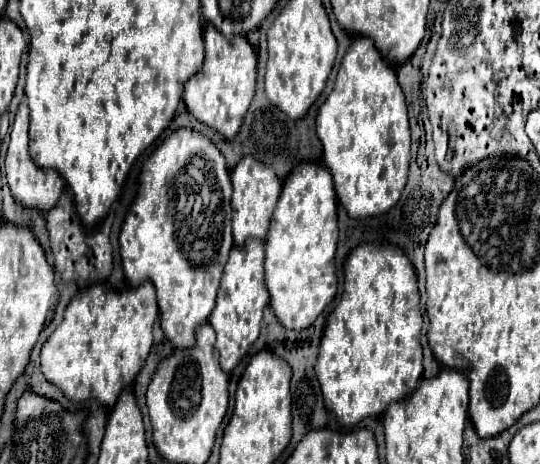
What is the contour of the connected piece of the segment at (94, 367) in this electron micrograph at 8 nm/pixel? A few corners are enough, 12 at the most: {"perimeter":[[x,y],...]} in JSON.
{"perimeter":[[155,287],[79,291],[41,349],[69,401],[111,409],[153,345]]}

